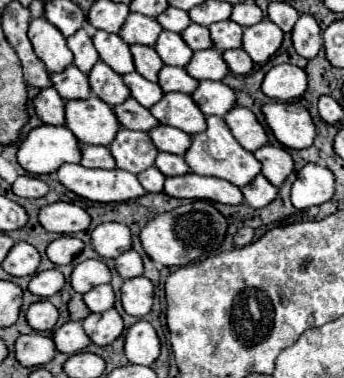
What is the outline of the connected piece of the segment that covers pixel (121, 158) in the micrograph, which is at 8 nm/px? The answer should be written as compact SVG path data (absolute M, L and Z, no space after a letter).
M119 130L117 138L109 146L117 168L139 174L155 164L155 158L159 150L151 142L151 136L147 132L135 132L135 130Z

